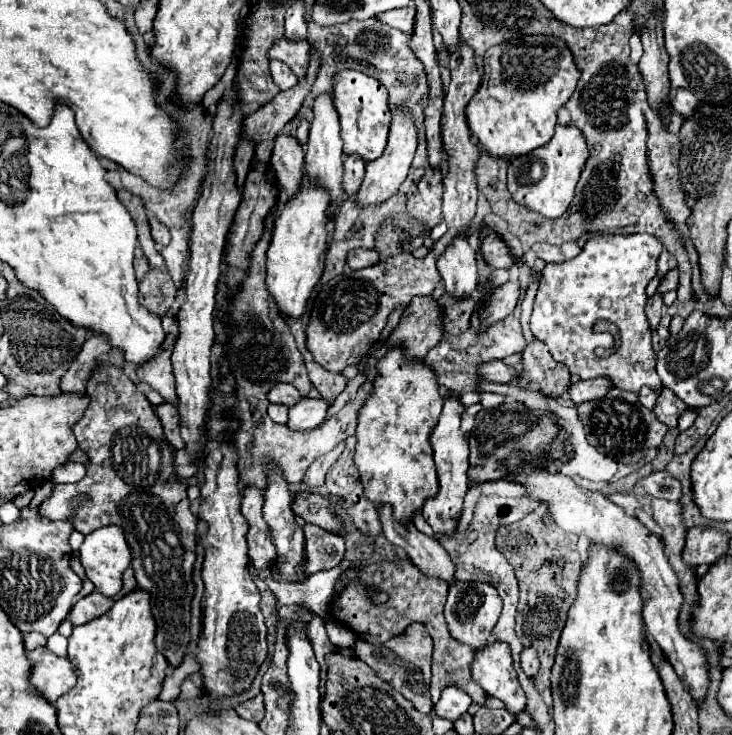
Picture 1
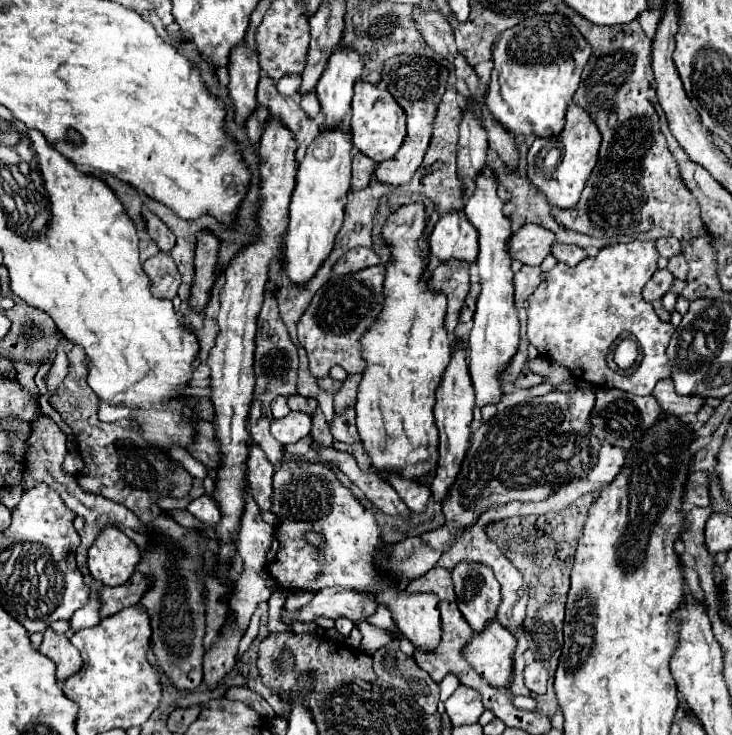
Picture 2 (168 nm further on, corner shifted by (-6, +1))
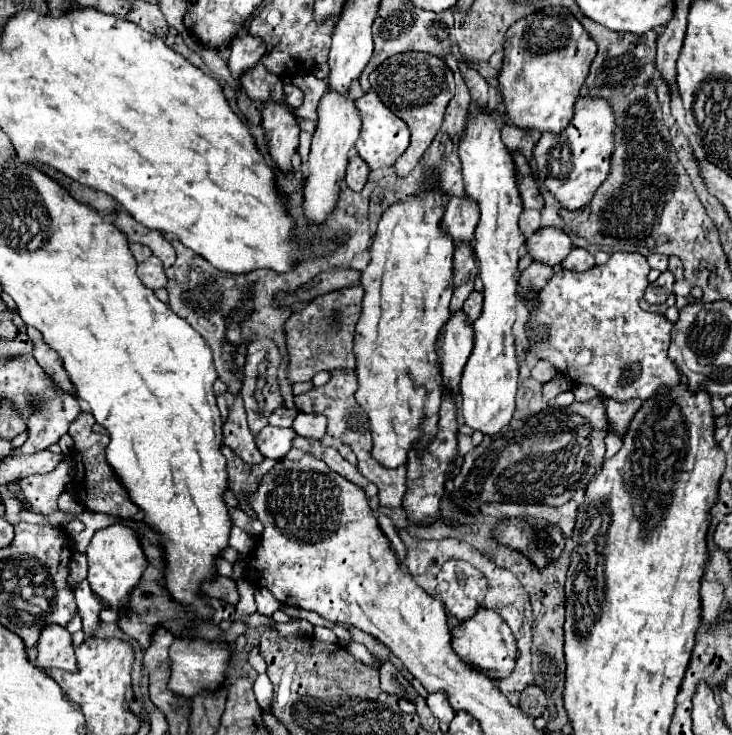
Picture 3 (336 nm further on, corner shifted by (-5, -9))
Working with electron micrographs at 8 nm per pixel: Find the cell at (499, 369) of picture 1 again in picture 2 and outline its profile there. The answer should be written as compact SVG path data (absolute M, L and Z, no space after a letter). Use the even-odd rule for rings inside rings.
M525 369L523 373L521 373L521 377L515 381L515 387L535 387L535 385L541 385L545 381L545 377L543 375L537 375L537 373L533 373L533 371L529 371L529 369Z

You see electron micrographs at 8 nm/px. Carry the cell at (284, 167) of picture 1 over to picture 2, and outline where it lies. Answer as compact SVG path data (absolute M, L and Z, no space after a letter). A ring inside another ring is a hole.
M261 77L257 85L257 101L269 109L269 117L279 117L283 123L295 133L297 141L297 161L305 157L307 147L311 141L319 135L321 127L315 119L307 117L307 113L301 109L299 101L293 97L281 95L275 87L275 81L271 77Z

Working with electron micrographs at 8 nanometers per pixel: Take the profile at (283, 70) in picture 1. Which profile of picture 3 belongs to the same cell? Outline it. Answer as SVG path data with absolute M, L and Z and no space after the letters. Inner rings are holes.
M284 83L284 95L286 95L286 101L294 109L298 109L302 105L302 101L304 101L304 93L294 83Z

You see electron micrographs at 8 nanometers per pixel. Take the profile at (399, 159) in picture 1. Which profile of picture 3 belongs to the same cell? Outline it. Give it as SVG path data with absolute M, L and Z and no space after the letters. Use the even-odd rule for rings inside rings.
M400 53L390 59L386 59L382 65L378 65L376 71L370 75L370 85L378 93L378 97L388 105L410 129L410 145L406 153L394 163L396 175L406 177L422 159L424 151L430 147L432 139L436 137L440 125L442 125L442 115L448 105L448 101L454 95L454 77L452 71L446 67L444 61L440 61L434 55L426 53Z

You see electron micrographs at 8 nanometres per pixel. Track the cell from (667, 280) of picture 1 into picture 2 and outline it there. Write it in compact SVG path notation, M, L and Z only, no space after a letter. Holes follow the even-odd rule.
M679 253L679 255L675 255L673 259L669 259L667 269L669 269L677 279L685 281L685 277L687 277L687 261L685 261L685 257L683 257L681 253Z

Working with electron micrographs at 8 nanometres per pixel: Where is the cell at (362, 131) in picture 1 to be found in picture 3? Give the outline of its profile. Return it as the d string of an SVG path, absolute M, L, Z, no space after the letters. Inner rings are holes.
M366 93L360 99L356 99L356 109L362 117L362 133L356 141L358 155L368 163L370 169L386 169L396 163L396 159L406 151L410 143L410 131L406 123L396 117L380 99L376 93Z

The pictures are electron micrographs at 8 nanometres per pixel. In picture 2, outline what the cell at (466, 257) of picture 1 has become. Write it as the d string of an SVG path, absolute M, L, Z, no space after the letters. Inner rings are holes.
M459 211L443 215L429 237L431 255L439 261L459 259L475 263L477 259L477 233L467 217Z

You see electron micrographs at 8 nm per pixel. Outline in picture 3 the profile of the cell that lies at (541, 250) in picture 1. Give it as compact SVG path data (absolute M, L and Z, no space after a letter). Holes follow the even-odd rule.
M574 247L570 251L570 255L560 263L560 267L570 269L570 271L586 271L586 269L594 267L594 257L586 249Z

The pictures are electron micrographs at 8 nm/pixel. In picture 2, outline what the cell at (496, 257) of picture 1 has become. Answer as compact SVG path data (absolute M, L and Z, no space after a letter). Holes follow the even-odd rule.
M523 225L511 237L511 257L519 259L525 265L541 265L543 259L551 253L555 243L555 233L541 225Z

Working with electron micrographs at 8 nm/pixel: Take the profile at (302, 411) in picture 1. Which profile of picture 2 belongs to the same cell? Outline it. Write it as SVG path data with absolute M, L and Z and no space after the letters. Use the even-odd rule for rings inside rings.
M291 411L287 417L283 419L273 419L271 421L271 435L287 445L287 443L297 443L299 439L303 439L305 435L309 435L311 431L311 423L313 419L307 417L305 413L295 413Z

